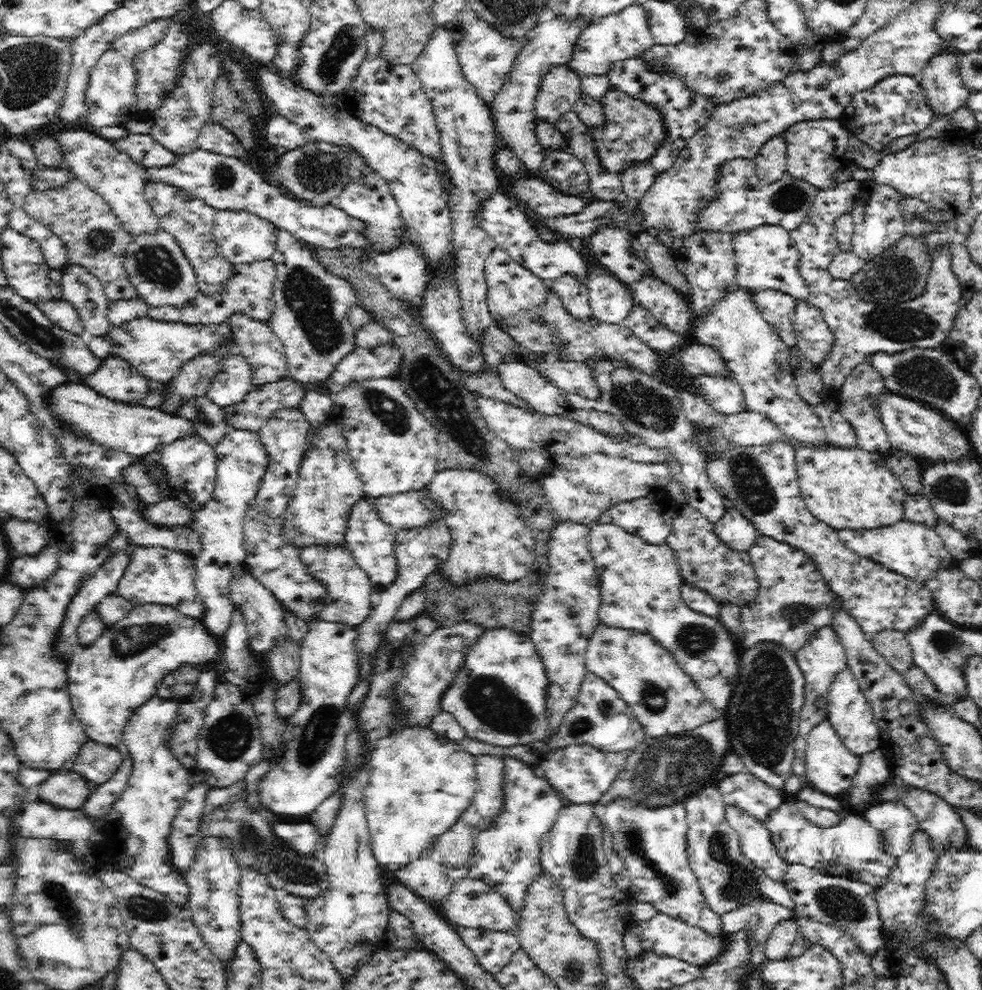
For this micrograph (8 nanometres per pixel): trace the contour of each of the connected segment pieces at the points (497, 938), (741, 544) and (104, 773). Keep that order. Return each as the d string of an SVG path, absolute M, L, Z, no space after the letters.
M464 927L458 933L478 955L481 965L492 974L506 968L521 949L519 935L513 932Z
M731 506L728 514L715 522L713 531L721 543L737 553L748 553L760 535L755 526Z
M90 740L83 746L81 752L75 758L78 764L76 771L82 773L86 779L92 780L92 783L103 785L108 782L108 780L111 780L112 776L118 772L123 760L124 756L120 754L120 750L117 750L116 747Z

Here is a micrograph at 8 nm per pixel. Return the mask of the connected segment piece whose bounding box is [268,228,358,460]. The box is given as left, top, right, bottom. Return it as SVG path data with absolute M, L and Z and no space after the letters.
M284 228L277 230L277 248L272 261L278 266L274 288L276 309L269 327L282 339L288 358L289 379L304 388L299 408L311 424L312 443L304 450L303 460L310 457L316 440L322 440L327 426L338 416L337 406L331 392L332 374L356 347L355 329L348 322L346 312L358 302L350 284L328 272L307 245L296 239Z

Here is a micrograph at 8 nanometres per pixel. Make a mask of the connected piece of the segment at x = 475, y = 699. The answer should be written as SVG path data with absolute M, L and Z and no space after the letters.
M485 629L466 655L466 664L456 682L443 698L444 711L456 717L469 738L500 747L534 745L544 739L548 731L547 688L544 663L529 635L510 629Z

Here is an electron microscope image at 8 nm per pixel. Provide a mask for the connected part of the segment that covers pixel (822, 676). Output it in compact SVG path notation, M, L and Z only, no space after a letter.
M828 625L812 633L798 652L794 653L796 662L802 671L805 682L805 704L800 714L800 726L796 736L794 749L796 758L804 758L807 750L807 739L813 726L827 716L827 694L832 680L846 664L845 648L834 629Z

